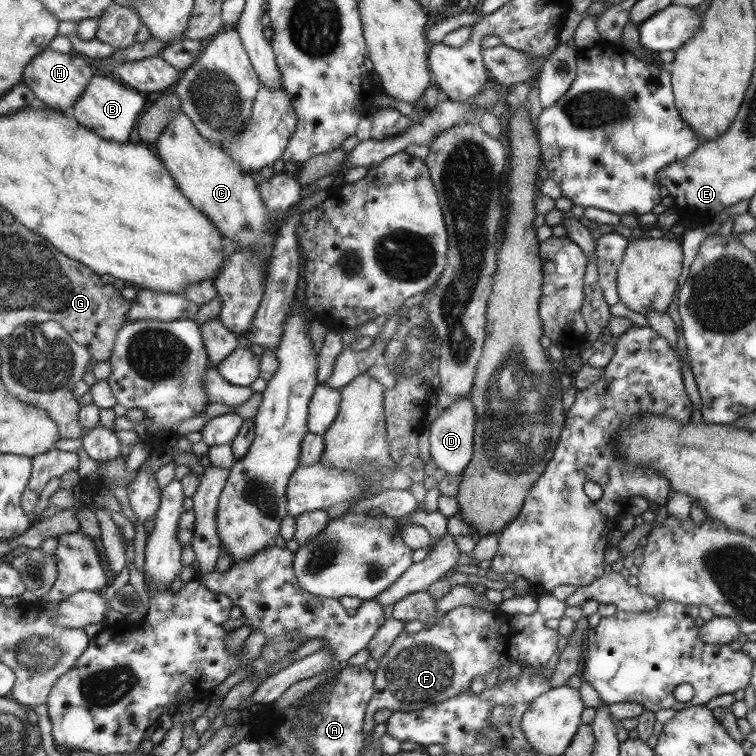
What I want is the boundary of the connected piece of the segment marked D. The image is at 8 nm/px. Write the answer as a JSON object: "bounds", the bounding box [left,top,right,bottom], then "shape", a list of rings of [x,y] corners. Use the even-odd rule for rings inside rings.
{"bounds":[428,395,476,475],"shape":[[[469,395],[447,401],[447,408],[440,410],[439,414],[428,427],[430,458],[432,458],[436,468],[445,471],[445,475],[461,474],[473,454],[472,439],[476,417]]]}

